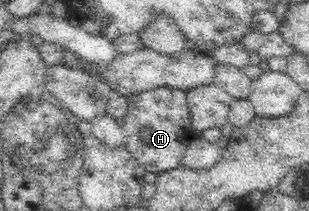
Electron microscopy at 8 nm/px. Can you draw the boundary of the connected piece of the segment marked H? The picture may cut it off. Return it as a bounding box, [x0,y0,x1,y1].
[121,86,198,174]

